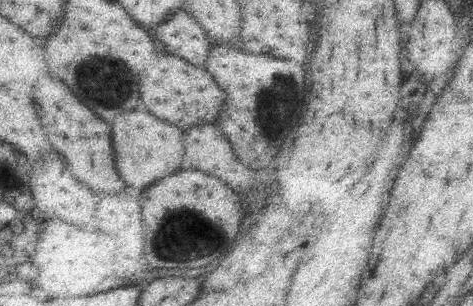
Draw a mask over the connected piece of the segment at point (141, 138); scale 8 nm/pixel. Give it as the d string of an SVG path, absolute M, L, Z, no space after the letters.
M141 107L123 112L110 122L110 140L116 168L123 181L132 186L132 193L133 189L143 193L145 187L165 177L171 166L184 161L182 126L167 123Z

